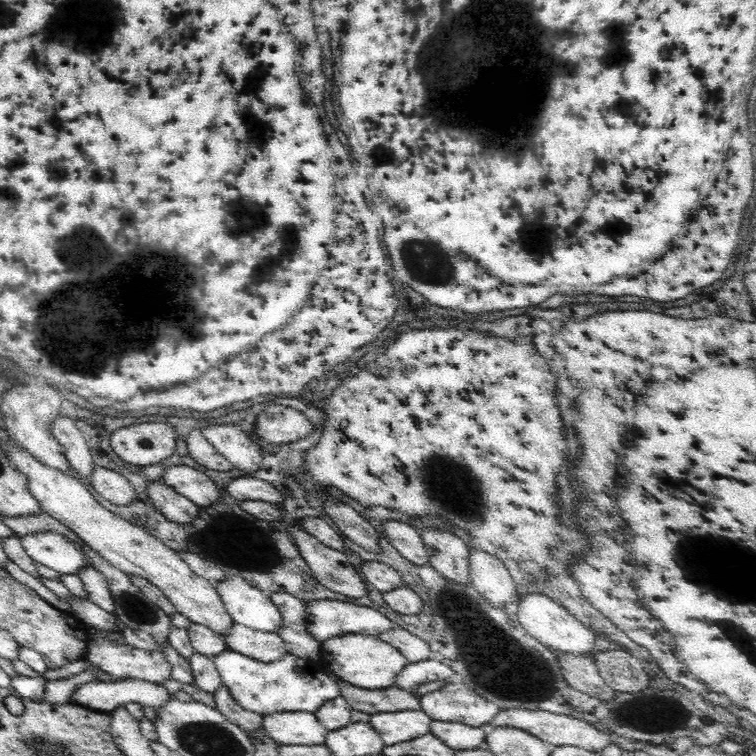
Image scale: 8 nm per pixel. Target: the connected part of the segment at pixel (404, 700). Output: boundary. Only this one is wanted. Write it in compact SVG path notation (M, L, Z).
M340 681L338 685L340 694L348 701L352 710L360 710L370 715L403 710L420 710L419 697L395 685L376 690L352 686L346 681Z

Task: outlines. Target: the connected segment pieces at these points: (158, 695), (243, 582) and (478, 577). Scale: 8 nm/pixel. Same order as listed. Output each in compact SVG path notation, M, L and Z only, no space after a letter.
M130 677L112 682L100 680L78 684L68 702L98 712L110 713L114 708L128 702L138 702L146 708L157 710L174 699L164 685L144 682Z
M227 577L223 581L216 582L214 587L233 622L254 629L256 632L272 634L277 634L283 625L283 614L275 607L273 600L261 590L254 588L245 578Z
M470 550L469 578L474 589L496 609L501 609L517 597L512 573L493 555Z

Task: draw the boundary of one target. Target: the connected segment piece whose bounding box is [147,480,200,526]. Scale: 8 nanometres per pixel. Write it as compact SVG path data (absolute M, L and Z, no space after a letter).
M154 481L147 488L150 503L163 514L163 518L179 526L192 524L198 516L198 505L182 497L174 489L167 487L164 481Z

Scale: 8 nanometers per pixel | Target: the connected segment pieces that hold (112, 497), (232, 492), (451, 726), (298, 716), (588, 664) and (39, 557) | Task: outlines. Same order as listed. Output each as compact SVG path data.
M95 466L91 485L102 497L116 506L128 506L135 499L132 485L118 471Z
M252 476L230 478L222 490L235 501L260 500L277 506L282 502L282 493L274 485Z
M432 720L430 732L456 752L478 749L485 742L485 730L483 727L468 726L461 722Z
M306 711L262 714L265 731L280 745L325 744L327 730L315 713Z
M554 654L555 657L558 657L563 677L566 678L570 688L579 690L580 693L586 693L590 697L614 700L614 696L618 692L611 689L603 680L592 655Z
M52 532L29 536L21 545L34 562L44 564L58 574L76 574L88 566L84 551L74 541Z

